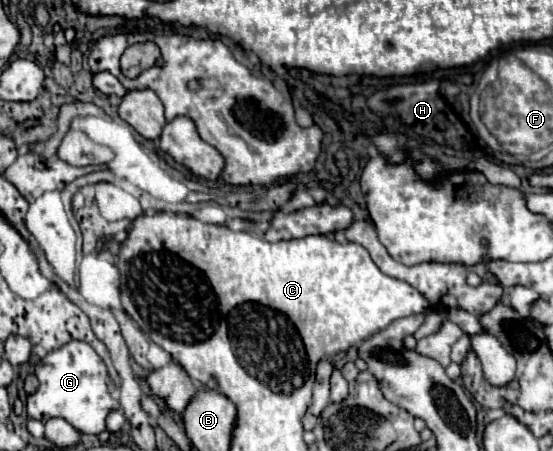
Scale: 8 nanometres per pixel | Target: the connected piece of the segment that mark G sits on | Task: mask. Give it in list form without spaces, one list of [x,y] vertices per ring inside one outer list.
[[[72,340],[66,346],[48,352],[48,356],[38,362],[36,376],[40,380],[40,386],[26,400],[26,412],[34,420],[46,422],[54,416],[60,416],[84,434],[100,434],[102,430],[106,430],[108,412],[120,408],[120,404],[110,398],[108,372],[104,362],[86,342]]]

